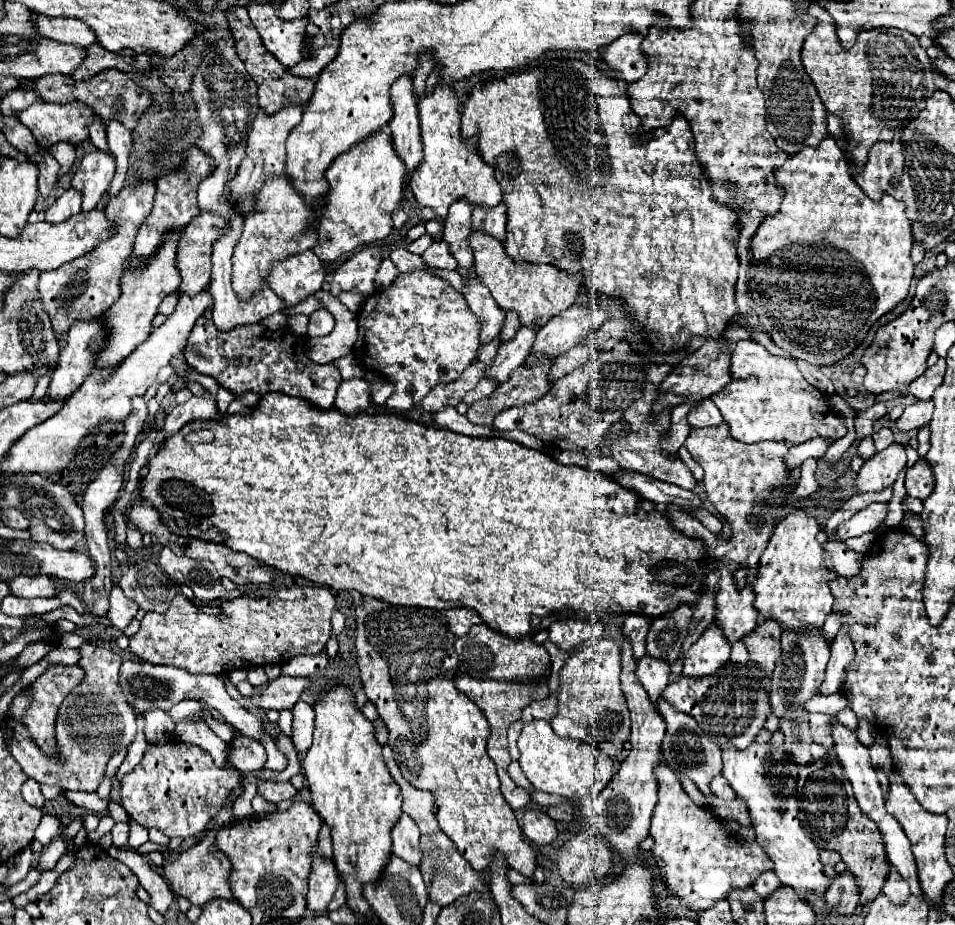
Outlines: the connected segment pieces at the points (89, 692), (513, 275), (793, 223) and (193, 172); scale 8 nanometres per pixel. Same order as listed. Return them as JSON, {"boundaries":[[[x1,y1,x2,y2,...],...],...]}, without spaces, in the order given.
{"boundaries":[[[82,645,80,647,80,661,78,665,84,669,84,681,78,685,68,699,62,703,58,721,56,721,56,743,60,749,60,763,48,761,36,745,32,745,32,739,28,737,28,729,20,725,20,715,24,715,24,709,28,709,28,691,24,691,20,697,12,701,12,707,8,711,8,747,12,757,20,763,22,771,36,779,42,785,58,785,62,791,88,791,94,793,98,785,104,779,106,763,108,759,122,747,130,745,136,737,136,717,126,703,126,697,122,693,122,687,118,683,120,677,120,665,122,659,116,651,98,647,98,645]],[[470,233,468,245,474,253,474,273,478,275,482,285,488,287,502,311,516,311,520,325,524,327,544,327,546,321,568,309,578,297,578,291,582,287,580,273,568,275,562,269,554,269,550,265,516,263,506,255,504,245,500,245,500,241,492,241,492,237,488,237,486,233]],[[826,137,822,139,820,147,804,147,798,155,792,155,786,159,786,163,780,167,780,171,774,173,776,175,776,183,780,187,784,187,784,197,782,197,782,209,766,219,758,231,754,233,754,237,750,239,750,251,752,251,752,259,750,259,750,293,752,293,752,311,758,315,760,325,766,329,766,333,770,335,770,339,782,347,784,351,790,353,790,357,794,361,802,359,808,361,814,367,824,367,824,365,834,365,838,361,842,361,844,357,848,357,858,345,864,343,870,327,886,313,890,313,898,303,902,303,908,295,910,289,910,281,912,281,912,273,914,273,914,263,910,259,910,249,912,249,912,225,906,217,906,205,902,201,896,201,890,195,884,195,880,203,872,203,868,197,864,197,864,193,860,191,860,187,854,183,854,179,848,173,848,161,846,155,842,153,842,149,836,145,834,137]],[[192,147,192,149,186,153,186,163,184,163,182,171,174,171,174,173,168,173,168,175,164,175,162,179,158,179,152,213,150,213,150,217,144,221,144,225,140,227,140,233,136,235,136,241,134,241,134,247,132,247,132,253,130,253,130,257,124,261,122,271,142,267,144,261,150,259,152,255,156,255,156,251,162,247,166,233,184,229,196,215,200,215,200,207,198,207,198,201,196,201,196,189,198,189,200,181,202,181,204,177,208,177,208,175,214,171,214,165,212,165,212,163,214,163,214,161,212,161,208,155,204,155,198,147]]]}

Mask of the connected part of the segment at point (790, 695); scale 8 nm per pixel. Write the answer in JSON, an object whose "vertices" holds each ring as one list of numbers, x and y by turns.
{"vertices":[[782,633,782,655,776,661,768,693,772,713,780,719,780,733,784,735,786,755,796,759,798,765,808,765,814,759,808,751,812,743,812,733,808,727,808,711,804,709,804,703,820,693,828,659,830,649,822,639,822,633,816,633,816,637,792,637,792,633]]}

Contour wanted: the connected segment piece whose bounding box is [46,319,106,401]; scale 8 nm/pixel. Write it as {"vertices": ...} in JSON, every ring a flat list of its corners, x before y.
{"vertices":[[100,319,88,321,88,325,84,325,84,321,76,321,76,325,72,325,72,329,68,331,68,339,60,351,58,367,54,369,52,381,48,385,48,401,66,401,82,385,82,381,92,373,92,359,96,359,96,353,104,347,104,339,106,329,102,327]]}

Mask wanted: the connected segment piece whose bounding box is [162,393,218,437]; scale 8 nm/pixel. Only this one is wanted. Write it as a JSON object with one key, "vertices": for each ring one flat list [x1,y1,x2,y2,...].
{"vertices":[[206,393,202,397,192,397,188,403,178,405,172,409,172,413,164,419,164,431,166,435,174,435,176,431,180,431,186,423,192,421,212,421,218,419,218,409,216,409,216,401,212,393]]}

